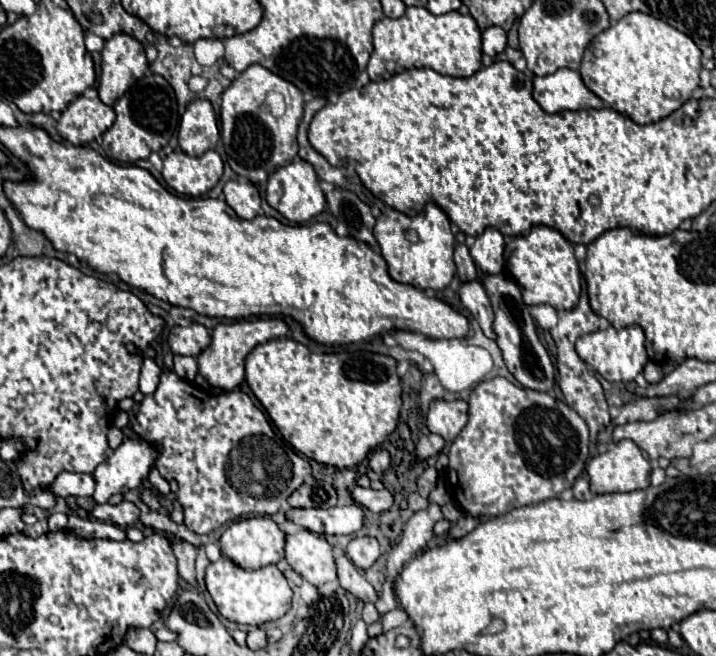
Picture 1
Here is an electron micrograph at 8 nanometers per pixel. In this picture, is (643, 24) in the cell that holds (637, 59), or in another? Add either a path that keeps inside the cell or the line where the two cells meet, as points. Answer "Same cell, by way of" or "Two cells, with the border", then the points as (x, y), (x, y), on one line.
Same cell, by way of (642, 44)

